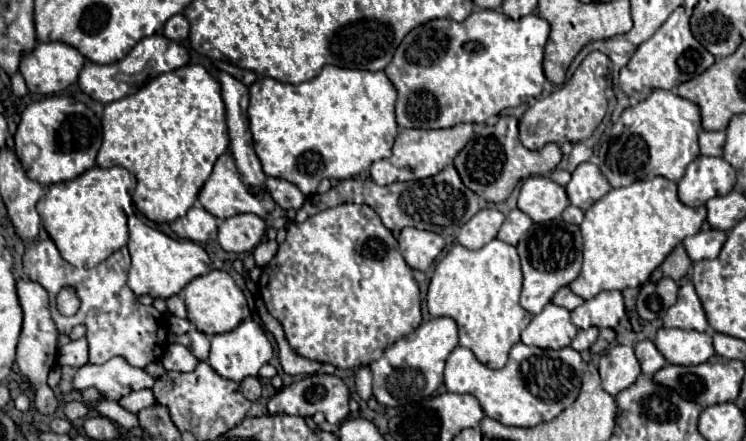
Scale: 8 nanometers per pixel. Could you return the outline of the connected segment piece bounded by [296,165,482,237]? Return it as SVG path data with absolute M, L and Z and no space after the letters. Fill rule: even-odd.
M448 165L446 169L442 169L434 177L428 177L428 179L422 179L422 181L392 183L392 185L384 185L384 187L376 185L372 179L350 178L338 181L324 195L320 195L320 193L310 195L306 199L306 203L302 205L302 209L296 213L296 223L304 221L306 217L316 215L324 209L346 203L346 201L370 205L372 209L376 209L382 223L394 235L400 233L404 227L416 227L416 229L438 233L442 237L456 235L460 231L460 227L464 223L468 223L468 219L472 219L472 215L476 215L476 211L480 211L480 205L482 205L480 197L474 191L468 191L468 187L464 187L464 183L460 181L458 171L454 169L454 165Z

